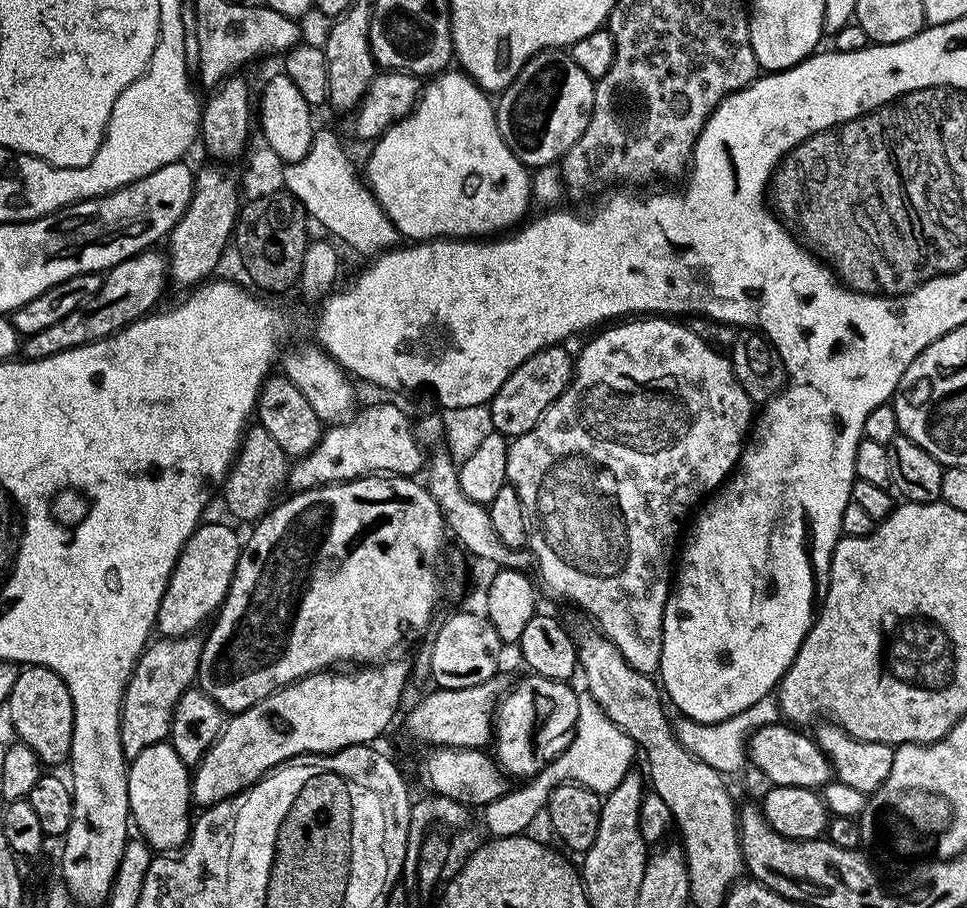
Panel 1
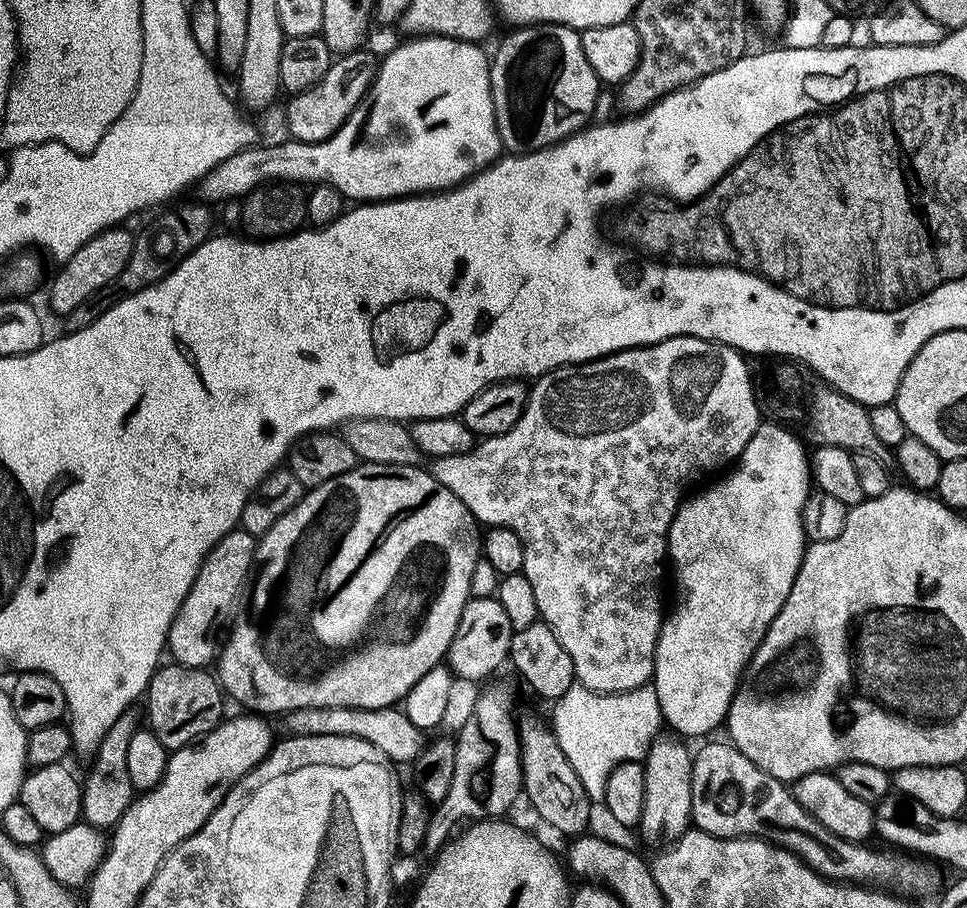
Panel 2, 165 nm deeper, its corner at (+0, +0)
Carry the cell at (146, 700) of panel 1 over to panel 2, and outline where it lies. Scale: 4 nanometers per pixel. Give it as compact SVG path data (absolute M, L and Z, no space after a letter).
M129 710L122 713L118 722L106 730L98 750L91 757L92 769L82 780L84 793L82 794L82 820L91 828L111 830L126 814L126 810L132 805L134 789L130 782L130 770L126 770L126 750L130 750L130 738L138 731L135 711Z

